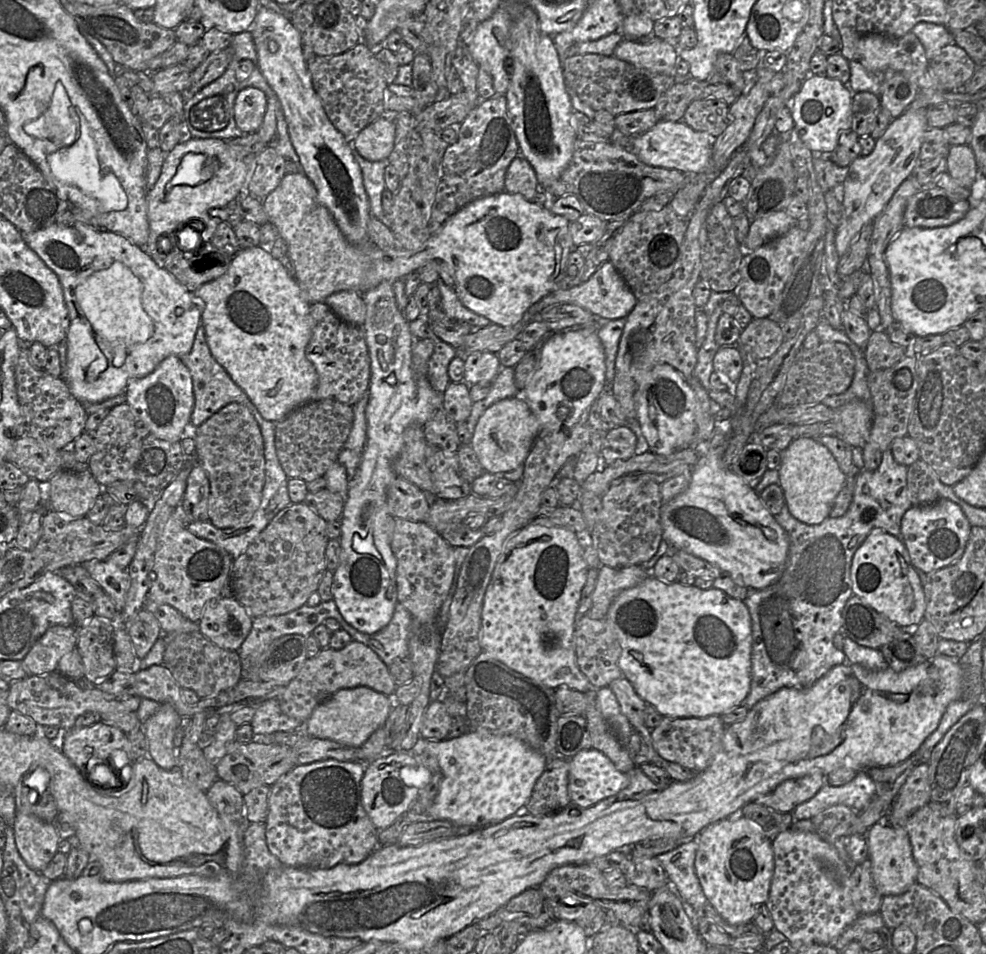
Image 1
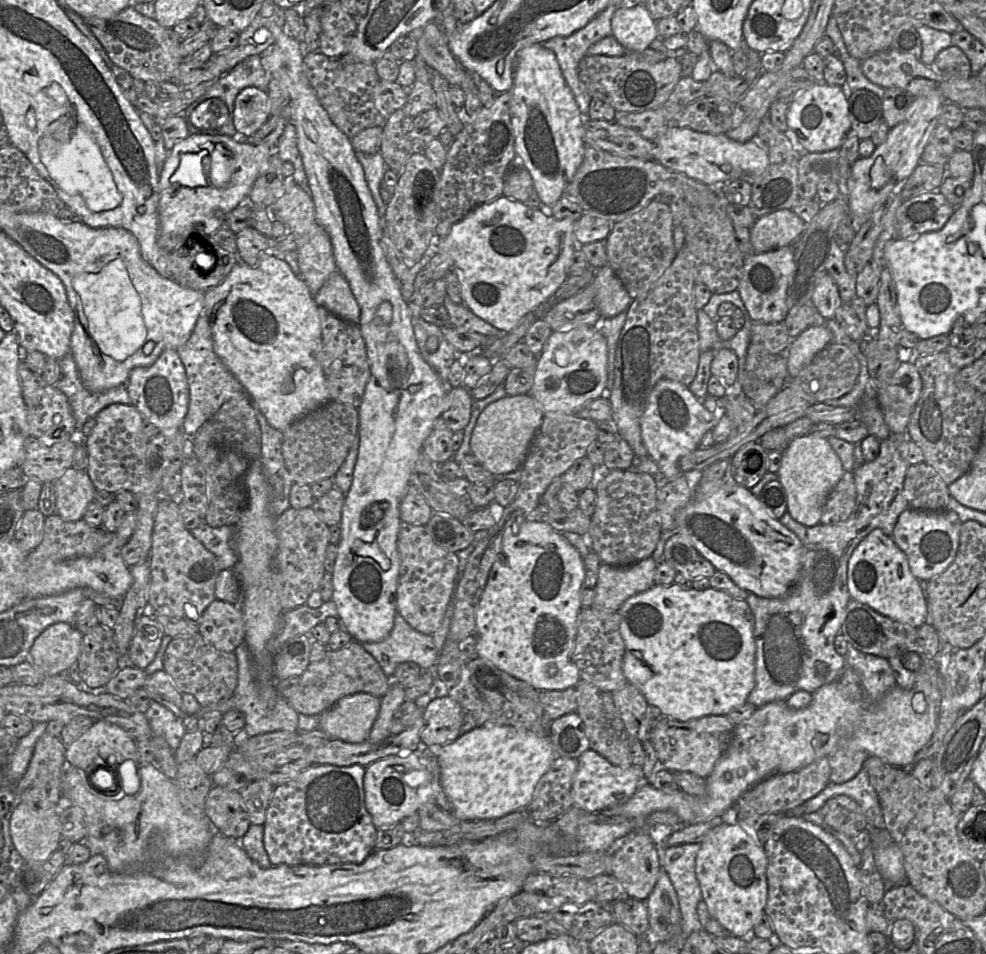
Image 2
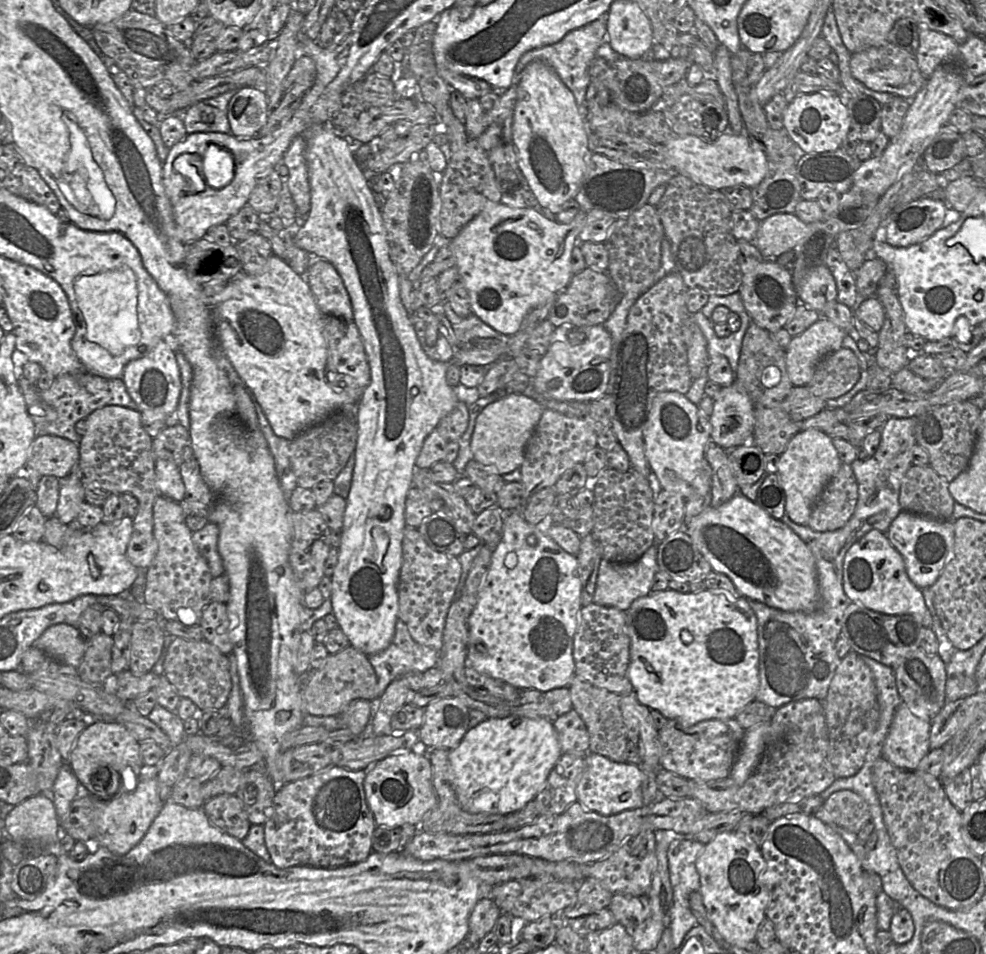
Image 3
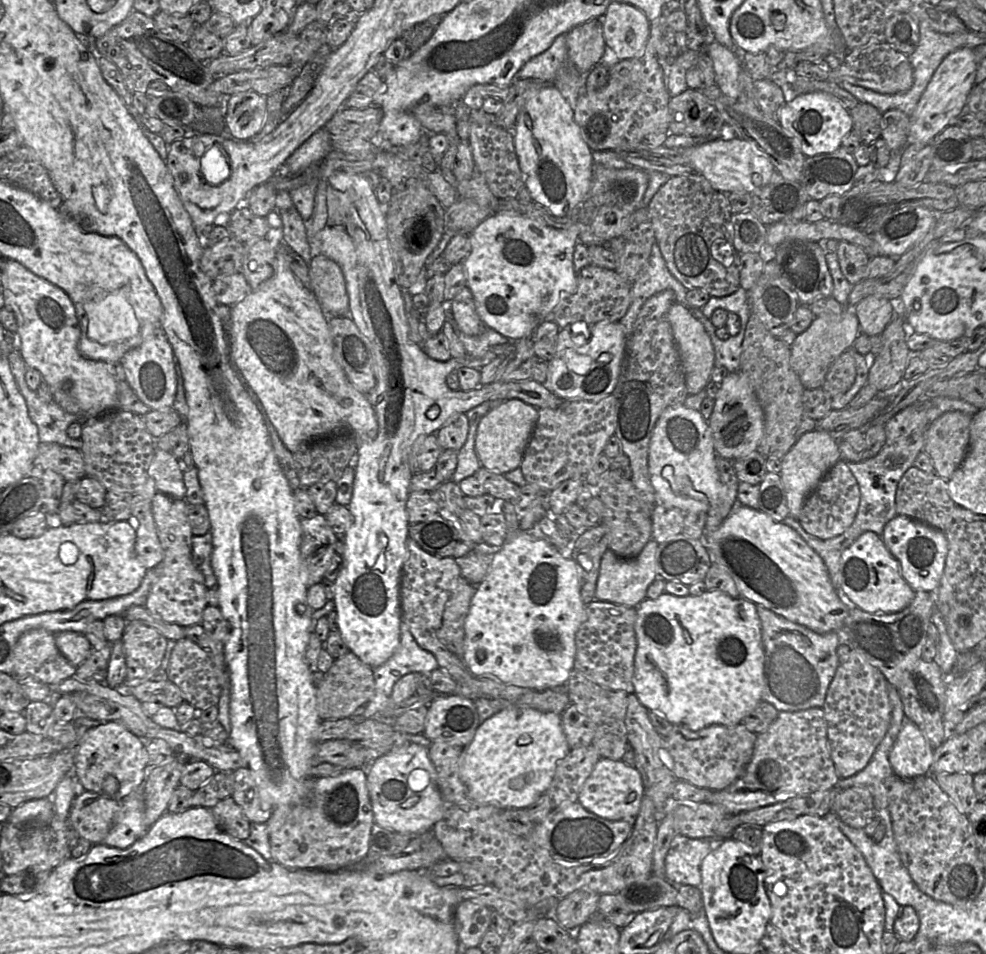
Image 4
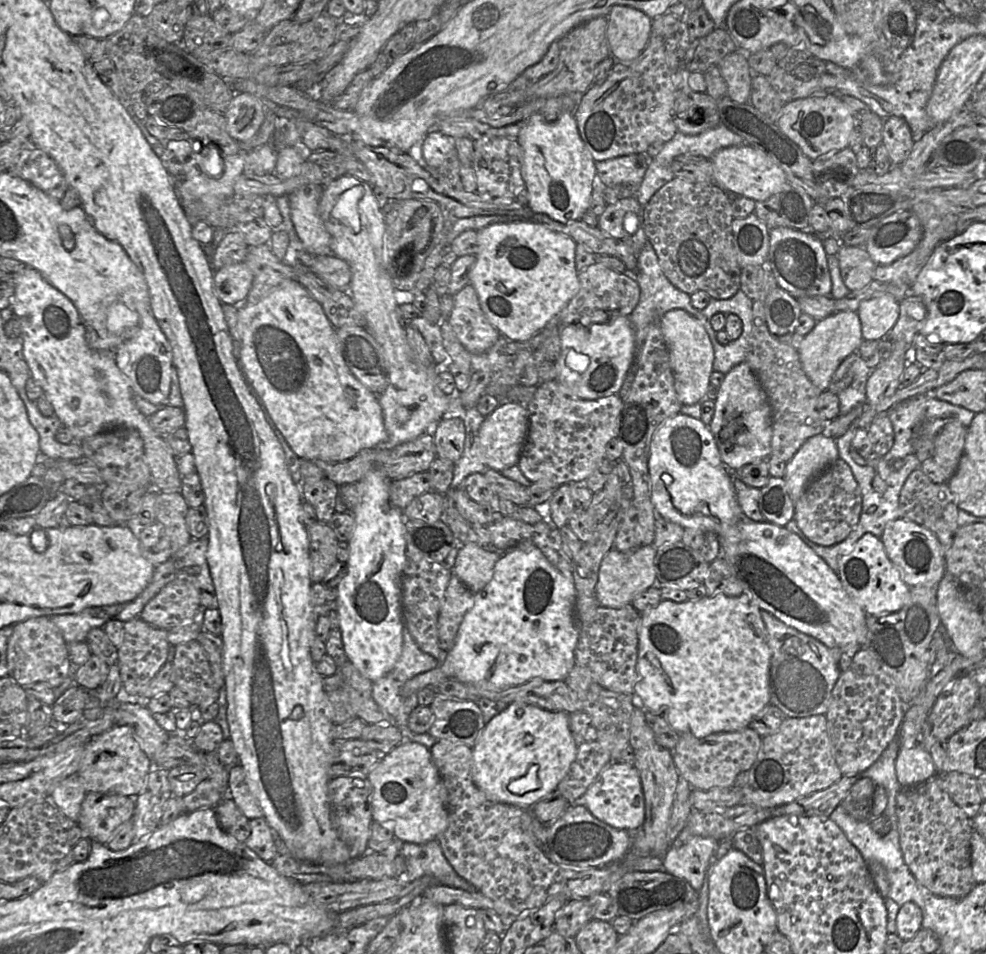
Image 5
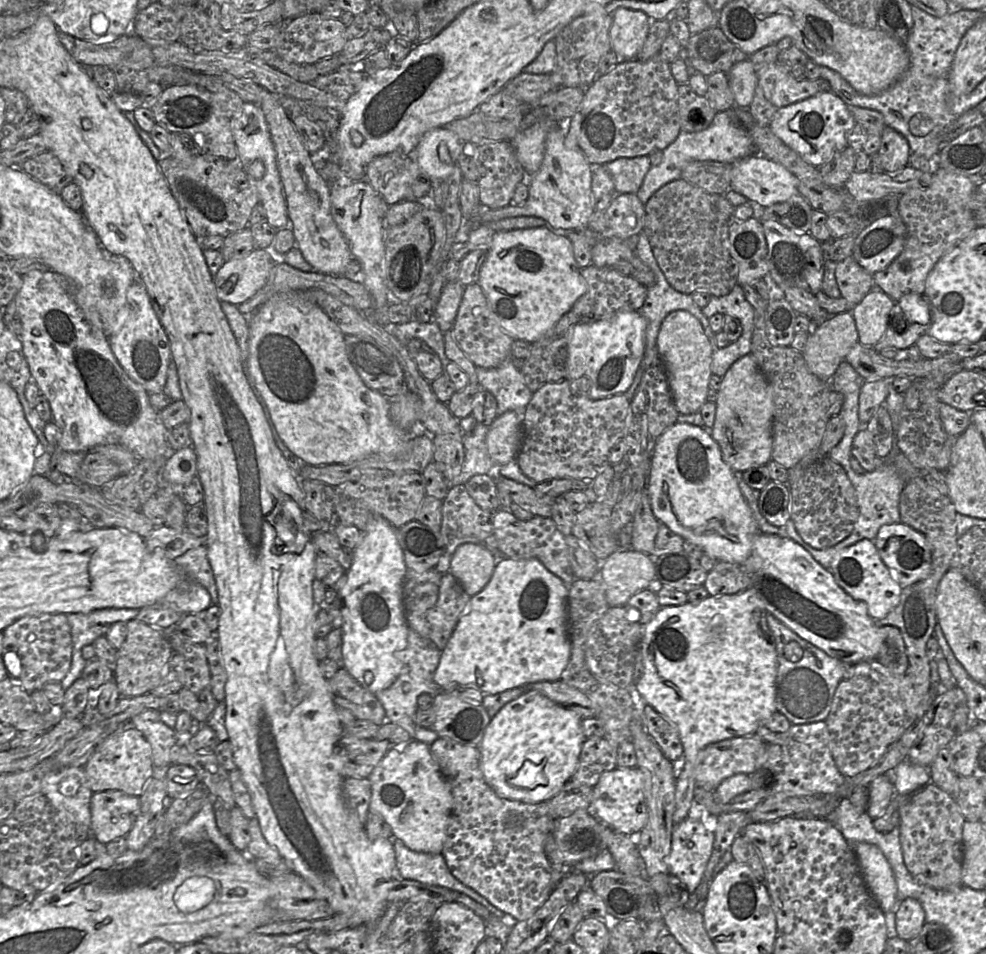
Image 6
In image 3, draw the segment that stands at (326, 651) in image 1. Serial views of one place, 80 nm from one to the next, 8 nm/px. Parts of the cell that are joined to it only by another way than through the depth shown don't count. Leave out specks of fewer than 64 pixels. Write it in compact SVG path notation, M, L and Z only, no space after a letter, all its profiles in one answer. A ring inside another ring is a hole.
M350 645L337 654L329 654L324 666L313 670L302 697L305 714L339 716L354 700L371 702L379 697L377 675L368 656Z

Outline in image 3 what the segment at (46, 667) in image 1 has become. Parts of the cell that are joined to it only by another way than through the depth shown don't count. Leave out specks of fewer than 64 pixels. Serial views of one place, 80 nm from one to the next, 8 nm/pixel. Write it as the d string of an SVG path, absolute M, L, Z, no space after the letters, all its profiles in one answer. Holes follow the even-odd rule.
M60 623L49 627L34 646L52 658L77 668L85 654L86 642L77 627Z

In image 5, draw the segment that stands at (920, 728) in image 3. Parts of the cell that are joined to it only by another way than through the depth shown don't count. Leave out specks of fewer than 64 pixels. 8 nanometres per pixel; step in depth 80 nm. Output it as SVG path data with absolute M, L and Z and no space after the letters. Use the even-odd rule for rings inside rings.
M918 744L910 749L900 748L895 760L896 777L901 787L915 787L936 774L929 751Z

